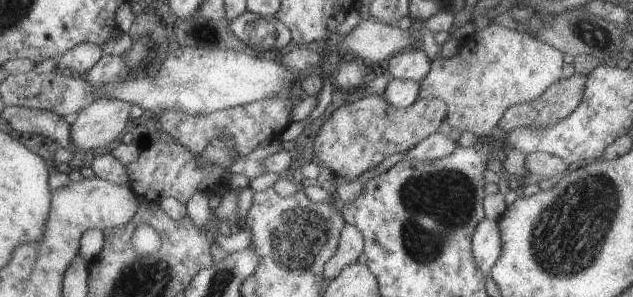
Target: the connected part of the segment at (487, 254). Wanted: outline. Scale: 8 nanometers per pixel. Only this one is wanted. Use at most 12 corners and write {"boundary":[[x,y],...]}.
{"boundary":[[498,220],[475,227],[471,248],[486,280],[499,258]]}

